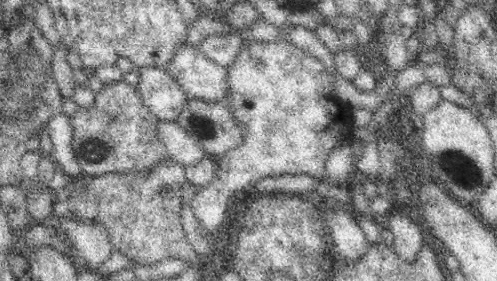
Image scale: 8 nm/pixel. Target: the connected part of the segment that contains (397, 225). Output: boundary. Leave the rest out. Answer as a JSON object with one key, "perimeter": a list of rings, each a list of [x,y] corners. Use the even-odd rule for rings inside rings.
{"perimeter":[[[393,209],[388,214],[389,225],[386,227],[393,237],[394,252],[406,262],[413,262],[424,242],[422,232],[403,211]]]}

